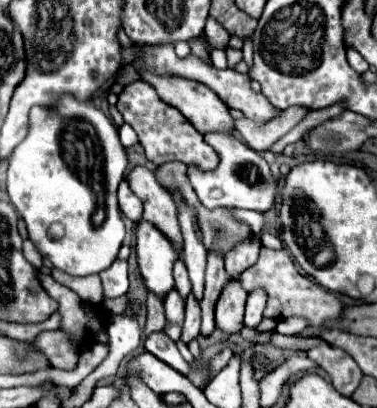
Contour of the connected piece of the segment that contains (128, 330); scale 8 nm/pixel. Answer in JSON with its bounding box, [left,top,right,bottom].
[78,315,140,391]

